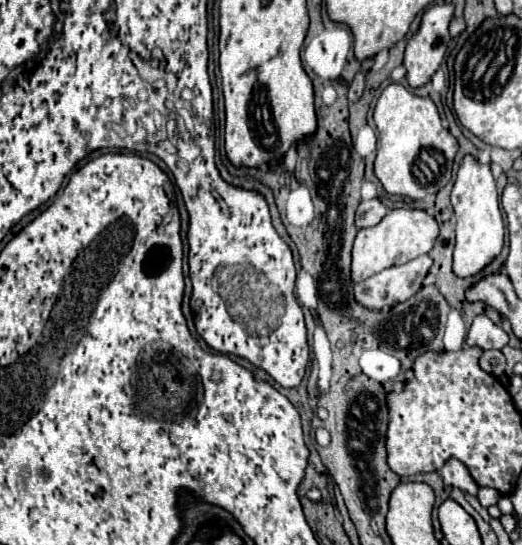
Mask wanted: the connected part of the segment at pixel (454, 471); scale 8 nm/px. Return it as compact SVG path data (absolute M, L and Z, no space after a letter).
M449 459L449 461L443 465L443 469L441 469L441 477L443 477L445 485L449 485L449 487L459 487L461 491L467 491L467 493L471 493L471 495L477 495L479 485L475 483L475 479L469 475L467 467L465 467L461 461Z

